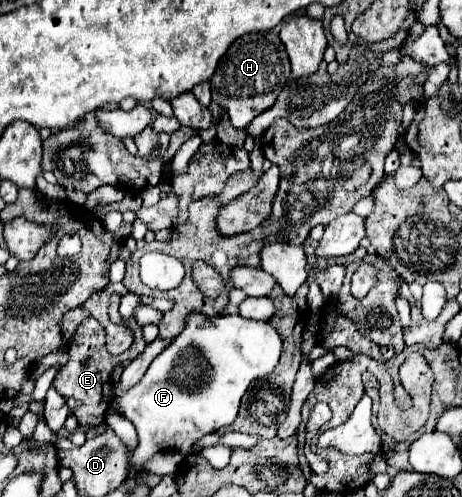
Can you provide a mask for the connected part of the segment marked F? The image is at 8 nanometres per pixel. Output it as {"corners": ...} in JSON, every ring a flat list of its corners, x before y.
{"corners":[[190,313,190,315,186,317,186,325,184,325,184,329,180,331,180,335,168,345,168,349,164,349,164,353,160,353,160,357,156,357,156,359,152,361,152,365,148,367,148,371,146,371,146,375,142,377,142,381,140,381,134,389,130,389,130,391,120,399,120,403,118,403,118,411,120,411,122,415,126,415,126,419,130,419,130,421,134,423,134,427,138,429,138,439,140,439,140,443,138,443,138,447,136,447,134,463,142,467,142,465,144,465,154,453,158,453,158,451,180,451,182,455,188,455,188,453,190,453,190,447,192,447,202,435,214,433,214,431,218,431,220,427,232,425,234,419,236,419,236,415,238,415,240,399,244,397,246,389,250,387,250,383,252,383,256,377,268,375,268,373,272,373,272,371,276,369,278,359,280,359,280,353,282,353,282,339,280,339,280,335,276,333,276,329,270,325,270,321,252,321,252,319,244,319,244,317,240,317,240,315,216,315,216,317,206,317,204,313]]}

